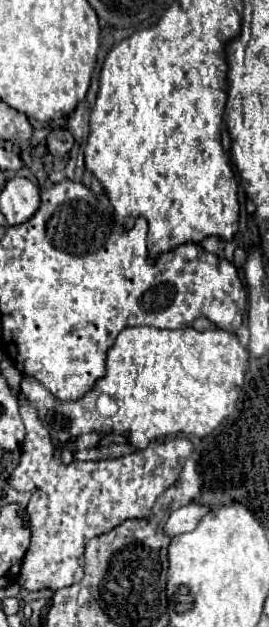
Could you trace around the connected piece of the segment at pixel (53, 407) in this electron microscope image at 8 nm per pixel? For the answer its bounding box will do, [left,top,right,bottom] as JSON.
[21,326,249,450]

